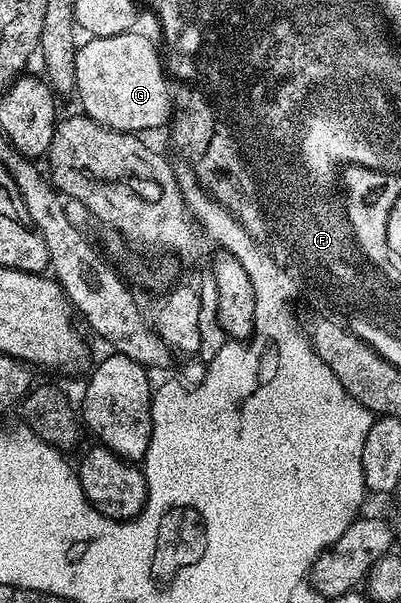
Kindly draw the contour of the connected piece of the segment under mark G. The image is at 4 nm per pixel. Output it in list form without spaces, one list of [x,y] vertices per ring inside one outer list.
[[[138,33],[117,34],[107,38],[91,37],[86,40],[90,42],[82,42],[77,47],[77,54],[74,55],[76,98],[80,103],[81,113],[107,126],[109,130],[143,132],[142,130],[154,130],[157,126],[165,127],[176,110],[175,99],[170,99],[172,82],[164,69],[163,55],[159,47],[158,50],[154,47],[152,39]]]

